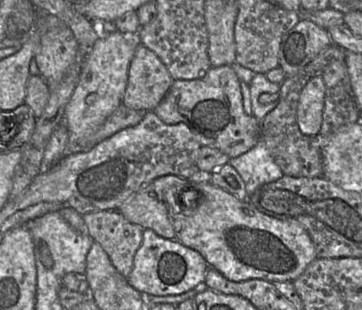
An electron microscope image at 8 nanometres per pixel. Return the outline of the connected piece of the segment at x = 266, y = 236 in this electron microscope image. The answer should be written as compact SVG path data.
M200 172L197 177L190 177L187 178L191 182L190 189L184 190L184 192L178 192L174 196L174 202L179 209L177 213L175 210L172 213L172 224L174 222L174 228L176 231L176 238L183 243L185 246L190 247L192 249L197 250L200 252L204 258L206 259L207 263L210 267L215 268L218 270L222 275L232 281L245 281L248 279L264 279L270 282L275 281L294 281L298 278L306 269L306 267L315 259L317 258L315 245L308 233L308 231L297 221L291 220L282 220L275 218L273 216L267 215L260 210L258 210L248 199L247 200L239 200L236 196L229 193L228 191L224 190L221 187L213 184L209 181L208 174L210 172Z

